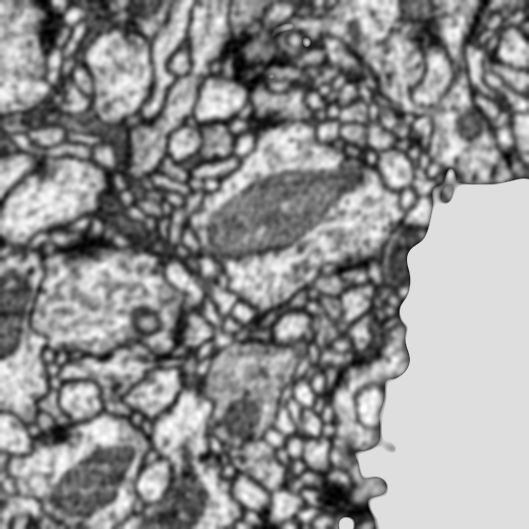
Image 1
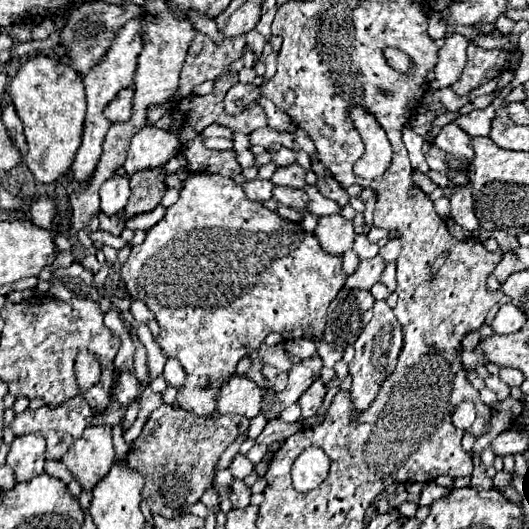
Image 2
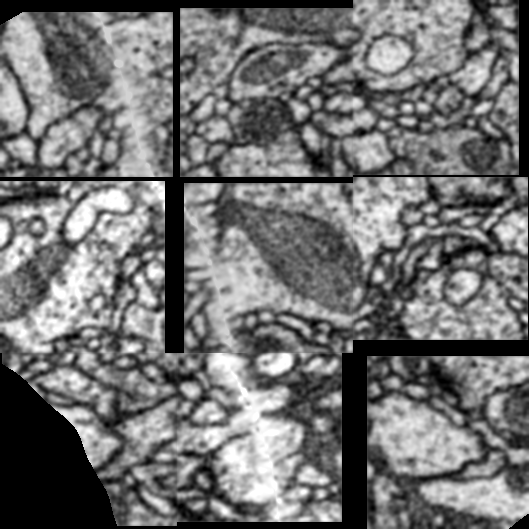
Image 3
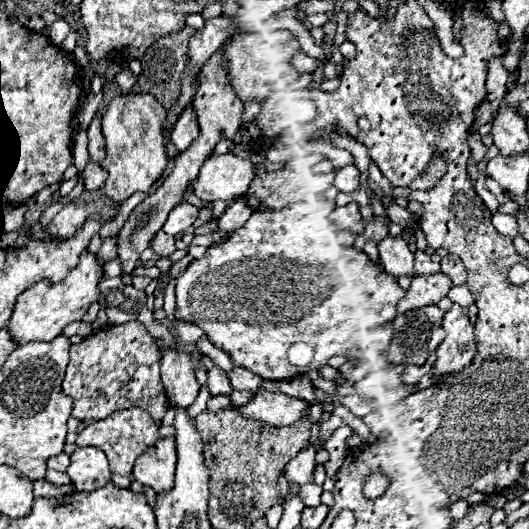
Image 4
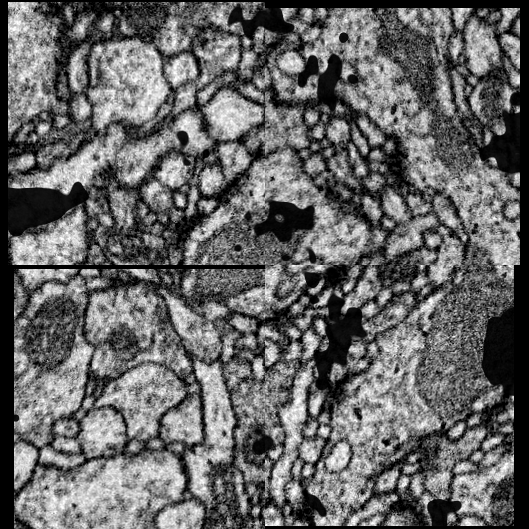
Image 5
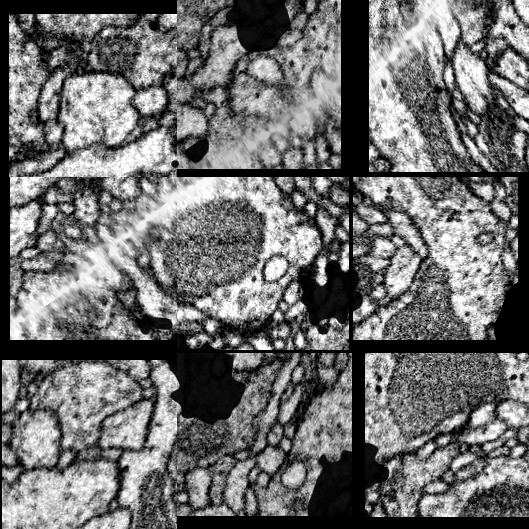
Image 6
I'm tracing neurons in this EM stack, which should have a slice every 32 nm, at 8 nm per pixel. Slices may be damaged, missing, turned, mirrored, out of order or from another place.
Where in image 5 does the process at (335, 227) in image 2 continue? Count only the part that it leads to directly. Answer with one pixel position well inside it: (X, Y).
(393, 204)

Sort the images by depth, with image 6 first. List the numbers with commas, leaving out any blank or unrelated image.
6, 5, 4, 1, 2, 3

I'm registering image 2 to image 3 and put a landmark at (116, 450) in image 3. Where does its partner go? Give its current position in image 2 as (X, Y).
(167, 10)

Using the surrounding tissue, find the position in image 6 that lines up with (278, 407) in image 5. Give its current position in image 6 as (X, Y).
(252, 411)

